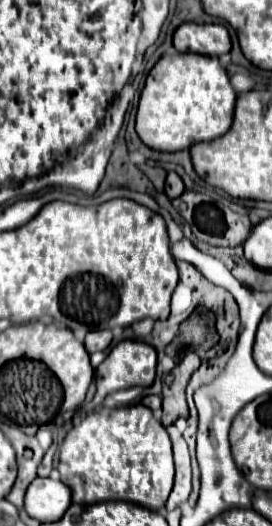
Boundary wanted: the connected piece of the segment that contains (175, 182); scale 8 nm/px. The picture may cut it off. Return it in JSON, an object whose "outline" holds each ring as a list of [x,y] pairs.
{"outline":[[[170,171],[170,173],[168,173],[168,179],[166,179],[166,195],[168,195],[170,199],[174,199],[174,197],[178,197],[182,191],[184,191],[184,183],[182,183],[180,175],[174,173],[174,171]]]}

